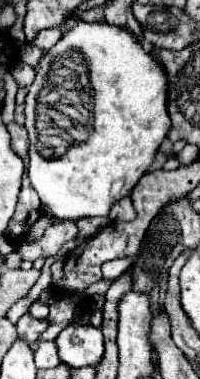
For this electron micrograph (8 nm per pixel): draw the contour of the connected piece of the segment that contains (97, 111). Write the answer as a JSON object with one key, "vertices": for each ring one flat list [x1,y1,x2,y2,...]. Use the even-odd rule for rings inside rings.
{"vertices":[[79,19,61,37,61,41,57,45,53,45,49,51,45,51,45,55,39,61,37,77,35,77,35,81,29,87,29,93,25,97,25,129,29,131,29,157,31,157,27,175,31,179,31,185,39,193,43,211,49,217,59,217,59,219,107,217,115,199,121,199,123,195,127,195,127,191,131,191,137,185,137,181,149,171,159,145,163,143,163,139,171,131,171,117,167,111,167,73,165,73,163,65,159,63,159,59,155,59,155,53,145,51,143,45,139,43,139,39,129,29,115,27,115,25,109,25,105,21,89,23,89,21]]}

